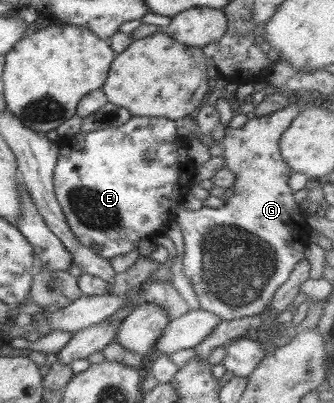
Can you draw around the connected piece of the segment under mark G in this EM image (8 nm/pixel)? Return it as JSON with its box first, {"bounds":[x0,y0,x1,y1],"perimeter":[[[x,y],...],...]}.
{"bounds":[175,99,313,322],"perimeter":[[[299,99],[285,109],[248,119],[242,127],[227,127],[221,139],[225,149],[222,157],[224,167],[232,171],[236,178],[226,204],[219,208],[203,206],[197,211],[188,211],[182,207],[176,209],[175,220],[180,225],[185,244],[183,273],[189,279],[201,309],[215,314],[221,322],[265,314],[294,267],[305,258],[313,230],[306,220],[307,216],[295,202],[293,189],[289,187],[292,169],[282,158],[279,140],[293,119],[307,107],[310,107],[307,101]]]}

